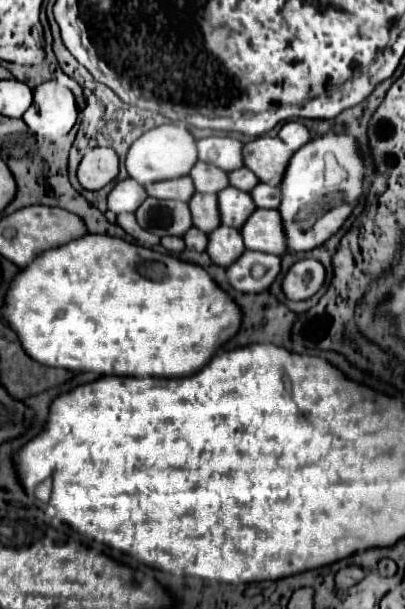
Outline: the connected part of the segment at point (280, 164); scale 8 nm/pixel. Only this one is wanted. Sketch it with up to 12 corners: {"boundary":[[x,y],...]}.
{"boundary":[[279,137],[245,145],[245,167],[261,183],[281,185],[291,153]]}

